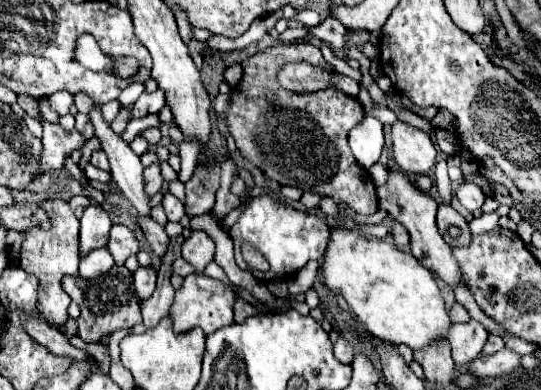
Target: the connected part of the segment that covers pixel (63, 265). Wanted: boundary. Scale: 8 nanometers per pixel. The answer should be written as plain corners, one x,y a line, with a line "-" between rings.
61,198
43,200
43,202
39,202
39,206
45,210
45,214
49,216
53,226
51,226
51,230
41,230
35,226
25,232
19,266
25,272
37,276
37,280
39,280
37,308
43,312
43,318
49,324
59,328
67,320
67,306
71,302
71,298
61,288
61,280
67,274
71,274
71,276
79,274
77,272
77,266
79,266
79,218
75,216
69,202
65,202

